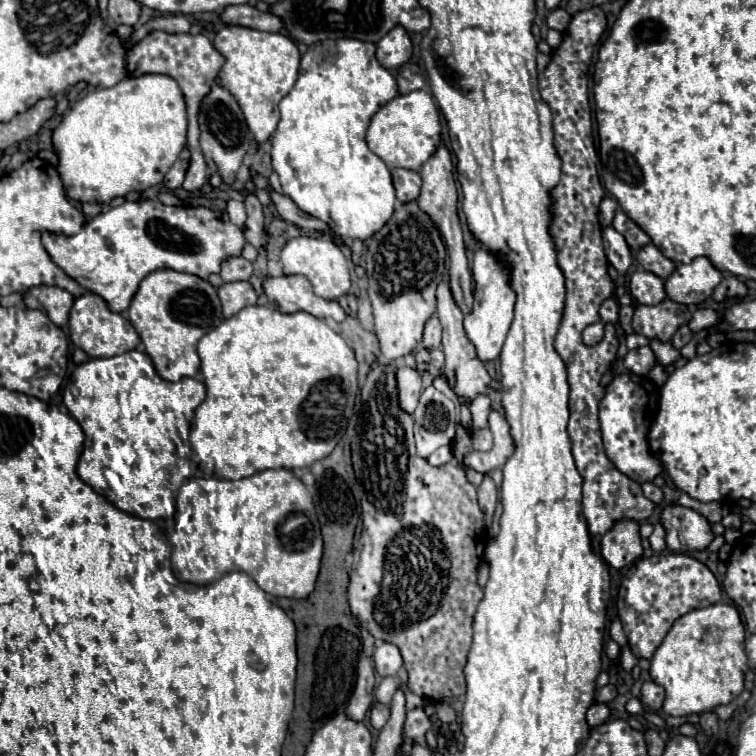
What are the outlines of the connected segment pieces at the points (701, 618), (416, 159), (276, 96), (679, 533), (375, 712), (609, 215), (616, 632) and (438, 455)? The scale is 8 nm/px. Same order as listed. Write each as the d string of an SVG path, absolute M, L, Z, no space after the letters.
M712 604L706 608L690 610L688 614L680 616L658 650L650 660L650 676L656 684L660 684L666 692L666 700L662 710L668 716L688 716L714 710L716 706L732 702L744 690L744 674L748 670L746 652L744 652L744 626L740 620L738 610L732 604Z
M414 90L410 94L400 94L388 104L384 104L374 116L366 132L368 148L384 160L388 168L420 170L420 166L436 152L440 146L440 112L428 90Z
M224 26L214 38L214 48L226 58L218 74L220 84L238 100L254 140L258 144L266 142L280 120L278 102L292 90L298 76L300 52L296 44L284 34L260 32L244 26Z
M680 504L664 506L660 512L660 524L666 530L666 544L674 552L704 550L714 540L710 522L696 510Z
M376 702L376 704L372 706L372 710L370 710L370 724L372 724L376 730L380 730L380 728L388 722L388 718L390 718L390 708L388 708L386 704Z
M602 202L600 204L600 224L610 226L614 220L614 214L618 210L618 202Z
M616 618L616 620L612 622L612 626L610 626L610 636L612 636L612 640L615 640L615 642L620 644L621 649L628 645L627 636L624 636L624 630L622 630L622 622L620 622L620 618Z
M442 446L434 454L430 454L426 460L428 460L430 466L442 466L442 464L448 464L452 458L454 458L452 446Z

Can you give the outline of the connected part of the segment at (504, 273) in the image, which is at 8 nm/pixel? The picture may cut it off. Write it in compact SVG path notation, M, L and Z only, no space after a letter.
M480 248L472 260L472 278L474 278L474 306L472 312L464 316L464 330L468 340L476 348L476 356L482 362L496 360L504 344L504 336L512 324L516 294L508 288L508 270L492 256L486 248Z

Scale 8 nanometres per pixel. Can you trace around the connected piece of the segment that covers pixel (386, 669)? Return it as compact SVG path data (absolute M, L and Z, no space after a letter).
M384 642L374 650L374 666L376 672L384 678L384 676L396 676L402 668L402 654L398 650L398 646Z

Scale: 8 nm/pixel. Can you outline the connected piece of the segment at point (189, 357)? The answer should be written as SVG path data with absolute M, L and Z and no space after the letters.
M154 270L140 282L128 308L128 320L136 328L146 346L146 354L164 380L176 382L186 376L196 376L200 370L196 344L214 328L214 308L218 326L222 322L220 300L218 296L214 300L214 286L198 276L176 270Z

